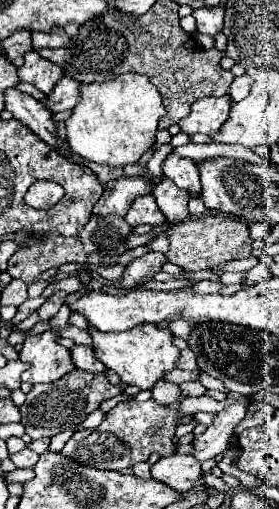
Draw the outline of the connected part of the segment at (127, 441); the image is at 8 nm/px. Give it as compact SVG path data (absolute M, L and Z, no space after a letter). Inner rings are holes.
M151 399L145 403L121 401L105 415L99 427L77 431L67 441L61 453L83 465L89 465L95 469L109 469L109 471L121 471L139 461L147 461L151 453L157 453L161 457L173 455L175 453L173 435L175 435L175 425L179 421L177 409L179 409L179 403L157 405Z

